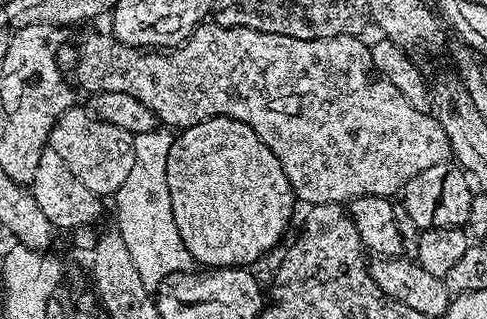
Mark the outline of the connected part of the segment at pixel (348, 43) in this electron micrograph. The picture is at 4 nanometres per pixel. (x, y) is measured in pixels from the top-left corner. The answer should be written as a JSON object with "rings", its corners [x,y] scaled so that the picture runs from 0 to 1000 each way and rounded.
{"rings":[[[415,72],[366,150],[287,160],[220,103],[195,103],[162,141],[150,254],[181,298],[216,285],[273,298],[337,395],[359,411],[386,404],[431,367],[474,367],[503,386],[569,486],[569,511],[577,511],[577,536],[585,536],[585,561],[593,561],[608,621],[630,630],[632,646],[678,630],[717,636],[735,618],[809,621],[848,549],[916,520],[916,505],[928,502],[926,451],[901,376],[885,354],[856,348],[807,260],[772,223],[762,141],[737,116],[628,129],[593,110]]]}

